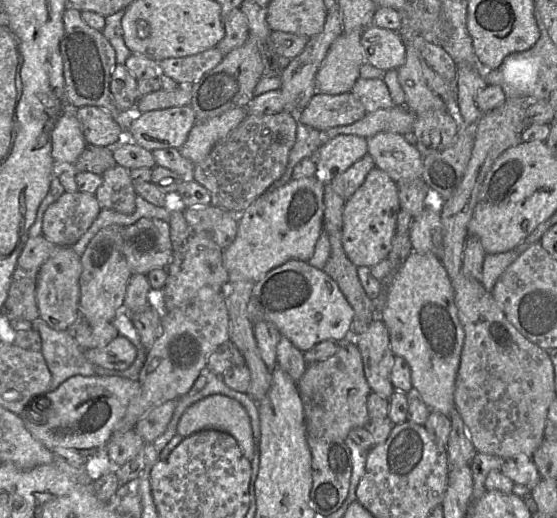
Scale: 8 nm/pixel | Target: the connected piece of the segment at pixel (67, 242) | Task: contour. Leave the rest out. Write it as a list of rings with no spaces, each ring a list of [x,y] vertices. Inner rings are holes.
[[[65,192],[45,211],[42,235],[60,247],[71,247],[90,228],[101,211],[94,194]]]

